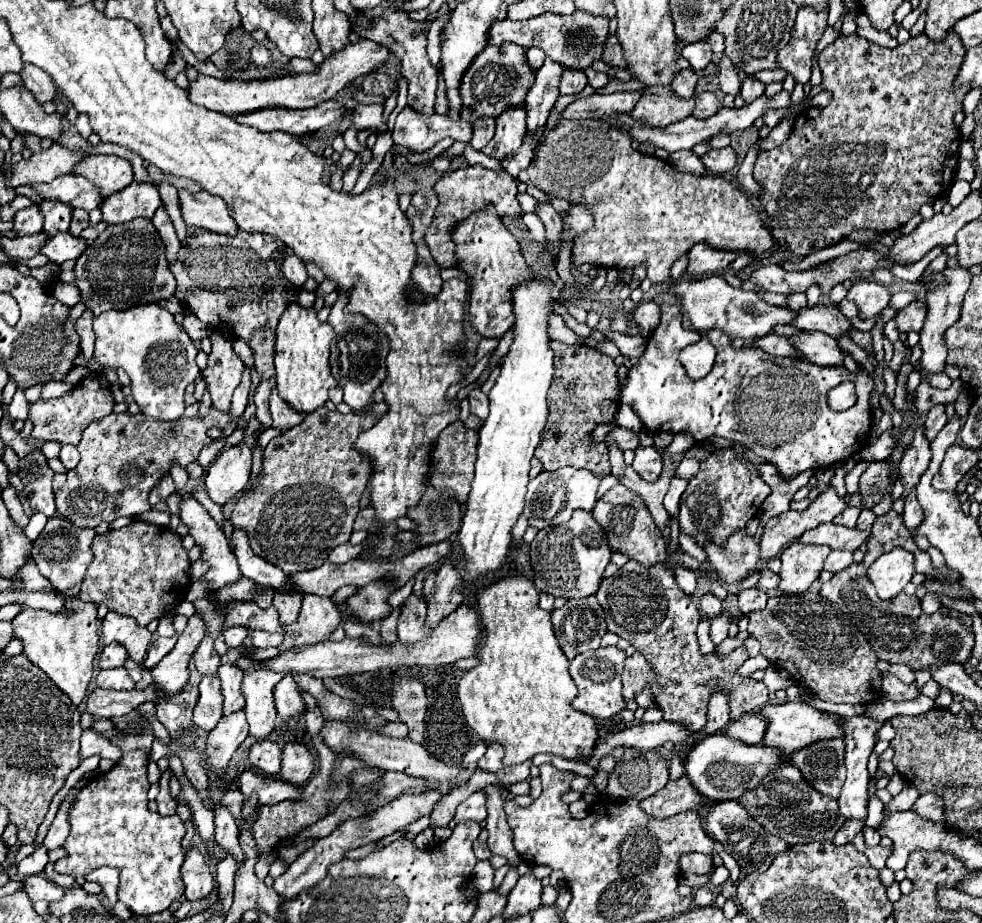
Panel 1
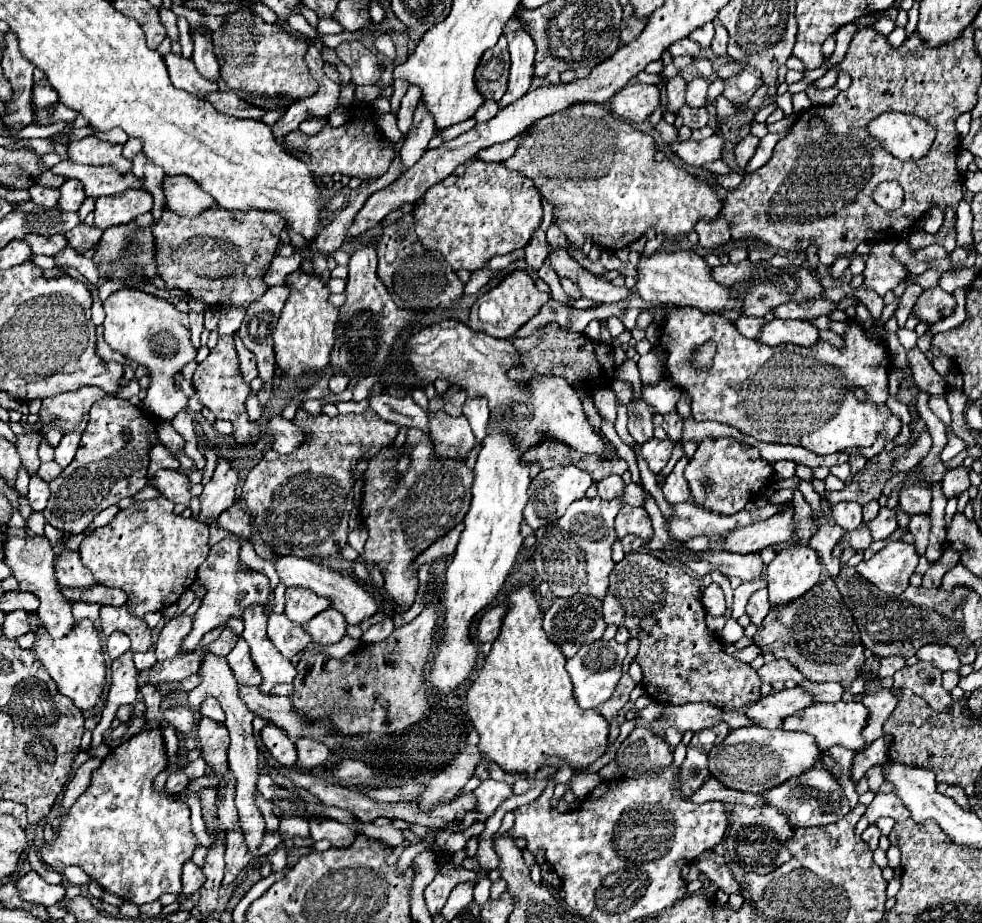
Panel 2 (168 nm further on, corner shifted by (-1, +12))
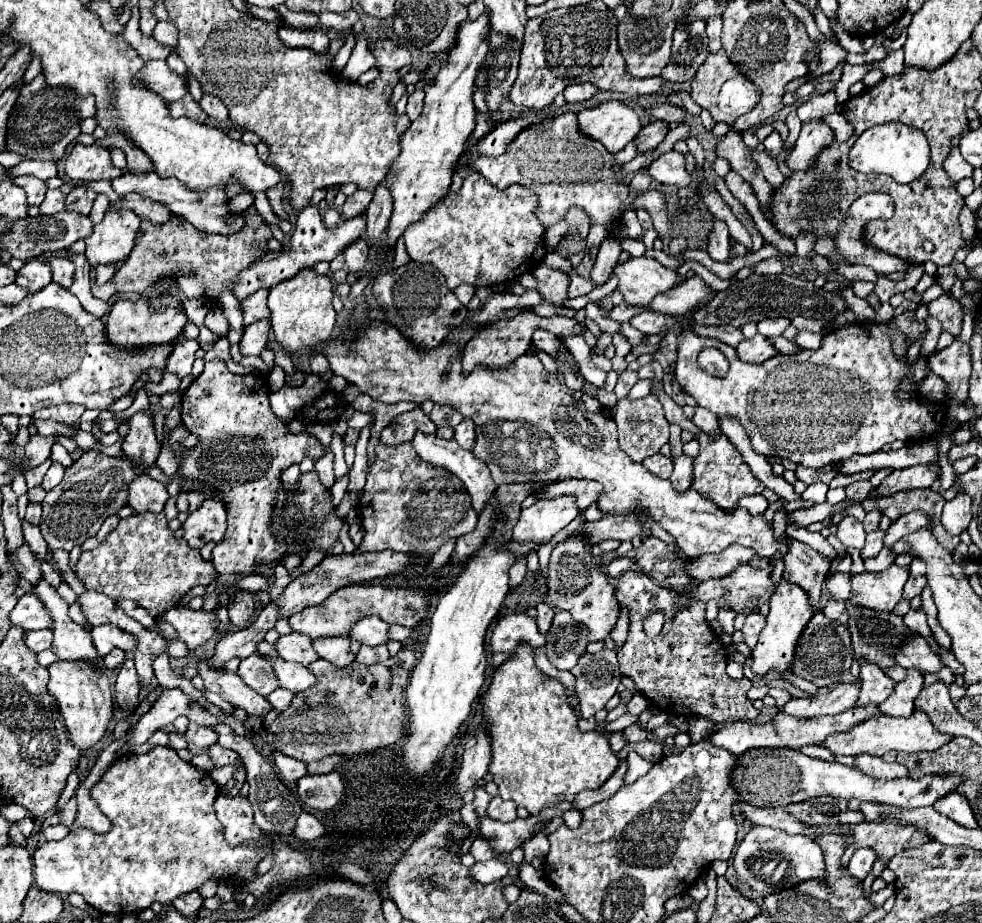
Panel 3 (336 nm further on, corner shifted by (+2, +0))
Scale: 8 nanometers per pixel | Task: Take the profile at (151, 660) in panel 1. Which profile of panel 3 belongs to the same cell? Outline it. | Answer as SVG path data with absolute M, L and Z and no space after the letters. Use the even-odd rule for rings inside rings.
M177 606L171 608L171 612L165 612L159 620L167 620L177 630L177 640L183 642L189 648L189 652L195 652L213 636L217 628L219 620L211 620L211 616L215 614L203 610L193 612L185 606Z

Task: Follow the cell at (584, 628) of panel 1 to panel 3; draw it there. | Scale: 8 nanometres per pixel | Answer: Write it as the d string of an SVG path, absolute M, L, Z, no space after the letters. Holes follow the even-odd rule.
M557 612L549 632L545 634L545 650L549 662L557 670L571 670L579 656L585 654L585 648L589 644L589 630L571 620L569 612Z

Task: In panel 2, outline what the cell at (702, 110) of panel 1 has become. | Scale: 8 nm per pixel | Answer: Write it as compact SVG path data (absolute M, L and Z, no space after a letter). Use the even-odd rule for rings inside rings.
M694 78L692 82L686 84L686 106L690 108L700 108L704 104L708 92L708 82L704 78Z

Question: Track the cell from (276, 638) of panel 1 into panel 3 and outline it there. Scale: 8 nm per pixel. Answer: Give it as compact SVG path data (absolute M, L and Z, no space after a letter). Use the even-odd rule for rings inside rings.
M301 632L279 636L279 640L275 642L275 648L283 660L299 662L303 666L309 666L311 662L317 660L317 652L311 648L311 638L303 636Z

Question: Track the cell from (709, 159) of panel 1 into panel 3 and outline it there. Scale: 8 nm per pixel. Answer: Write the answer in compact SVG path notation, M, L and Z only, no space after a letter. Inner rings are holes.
M665 152L661 154L651 166L649 174L655 182L663 184L675 184L679 188L687 188L693 182L693 174L685 168L685 154L681 152Z

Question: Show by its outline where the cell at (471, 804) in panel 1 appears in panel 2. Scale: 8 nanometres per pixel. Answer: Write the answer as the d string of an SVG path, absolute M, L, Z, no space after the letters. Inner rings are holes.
M484 780L476 790L474 796L478 800L478 812L482 816L492 816L496 812L496 808L512 796L512 784L506 782L496 782L496 780Z

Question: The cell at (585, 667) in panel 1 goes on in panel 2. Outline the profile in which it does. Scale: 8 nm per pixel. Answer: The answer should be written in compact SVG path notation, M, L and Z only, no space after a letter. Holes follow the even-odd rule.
M598 640L594 644L584 644L576 656L572 656L566 662L566 670L570 674L570 680L574 684L574 698L578 700L580 708L598 708L602 702L606 702L620 676L622 676L622 660L626 658L626 644L618 644L616 640Z

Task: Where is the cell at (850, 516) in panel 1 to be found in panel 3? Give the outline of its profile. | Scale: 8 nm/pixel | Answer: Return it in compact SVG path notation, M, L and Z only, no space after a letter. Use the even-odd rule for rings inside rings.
M845 516L845 518L839 522L839 526L837 526L837 538L841 540L843 546L861 550L861 548L863 548L863 542L865 542L863 524L861 524L855 516Z

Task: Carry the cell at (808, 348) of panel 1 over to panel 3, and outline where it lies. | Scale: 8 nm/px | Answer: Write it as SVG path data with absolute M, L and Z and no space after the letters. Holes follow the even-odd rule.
M757 334L749 340L743 340L737 346L737 356L741 356L745 362L751 362L751 364L765 362L777 354L779 354L779 350L769 342L769 338L761 336L761 334Z

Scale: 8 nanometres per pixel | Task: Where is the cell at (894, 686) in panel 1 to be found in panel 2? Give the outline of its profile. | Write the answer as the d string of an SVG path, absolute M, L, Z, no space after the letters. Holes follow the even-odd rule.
M918 662L914 666L906 666L898 670L894 676L894 686L908 688L916 696L924 698L930 708L936 712L952 710L952 696L948 690L942 688L942 672L934 668L934 664Z

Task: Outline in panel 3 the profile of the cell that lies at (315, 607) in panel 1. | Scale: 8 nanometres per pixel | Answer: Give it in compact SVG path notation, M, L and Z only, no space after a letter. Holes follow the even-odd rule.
M327 636L327 638L315 638L313 648L319 654L319 658L329 660L331 664L343 668L355 660L355 656L349 650L349 638L347 636Z

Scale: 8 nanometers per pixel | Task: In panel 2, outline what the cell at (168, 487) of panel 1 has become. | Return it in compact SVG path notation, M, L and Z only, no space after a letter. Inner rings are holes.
M160 440L154 442L154 448L150 448L150 468L148 468L148 478L154 476L156 470L160 468L170 468L170 470L178 470L180 462L170 454L168 448L164 448L160 444Z

